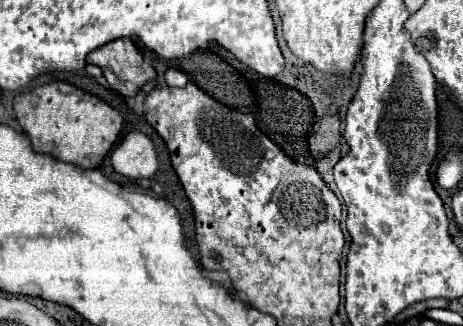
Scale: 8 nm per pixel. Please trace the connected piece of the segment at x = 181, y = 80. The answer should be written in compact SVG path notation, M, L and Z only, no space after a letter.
M168 68L166 74L164 74L164 78L166 78L166 84L168 84L168 86L178 86L178 88L182 88L182 86L188 84L188 76L186 76L184 72L176 70L176 68Z

